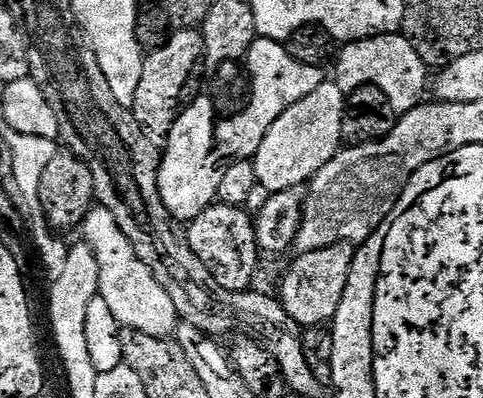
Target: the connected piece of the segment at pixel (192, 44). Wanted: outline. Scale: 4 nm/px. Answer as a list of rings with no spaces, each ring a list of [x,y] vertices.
[[[180,28],[169,33],[168,39],[164,46],[160,46],[160,50],[149,53],[142,61],[142,73],[140,74],[140,86],[136,89],[136,98],[134,99],[134,107],[132,109],[136,122],[148,134],[155,134],[154,132],[162,132],[161,134],[169,134],[172,126],[178,121],[178,114],[180,105],[183,103],[182,98],[172,98],[168,96],[168,100],[172,102],[164,102],[164,96],[154,96],[156,92],[166,92],[166,90],[181,90],[186,89],[187,84],[191,83],[194,72],[194,67],[197,66],[198,60],[203,59],[204,56],[204,42],[202,41],[202,34],[196,28]]]

